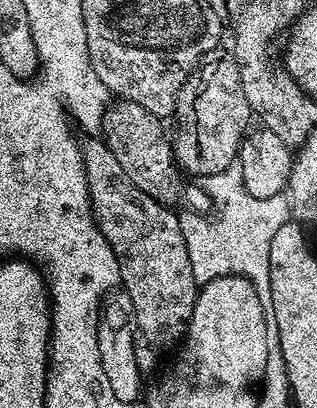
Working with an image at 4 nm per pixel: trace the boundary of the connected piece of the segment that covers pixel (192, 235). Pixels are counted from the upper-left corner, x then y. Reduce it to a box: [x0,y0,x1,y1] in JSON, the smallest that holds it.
[178,163,288,290]

